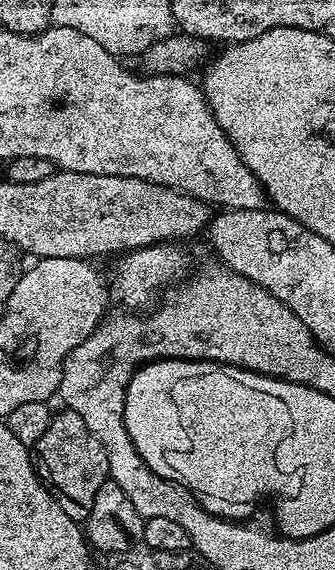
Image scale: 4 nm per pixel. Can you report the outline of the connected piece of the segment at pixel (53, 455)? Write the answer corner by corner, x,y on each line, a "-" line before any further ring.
61,408
54,413
47,432
43,432
37,441
35,465
41,483
49,489
63,512
67,512
74,522
84,523
91,512
91,504
95,504
95,492
99,492
109,478
109,465
103,444
95,440
91,428
83,424
83,416
79,416
79,412

